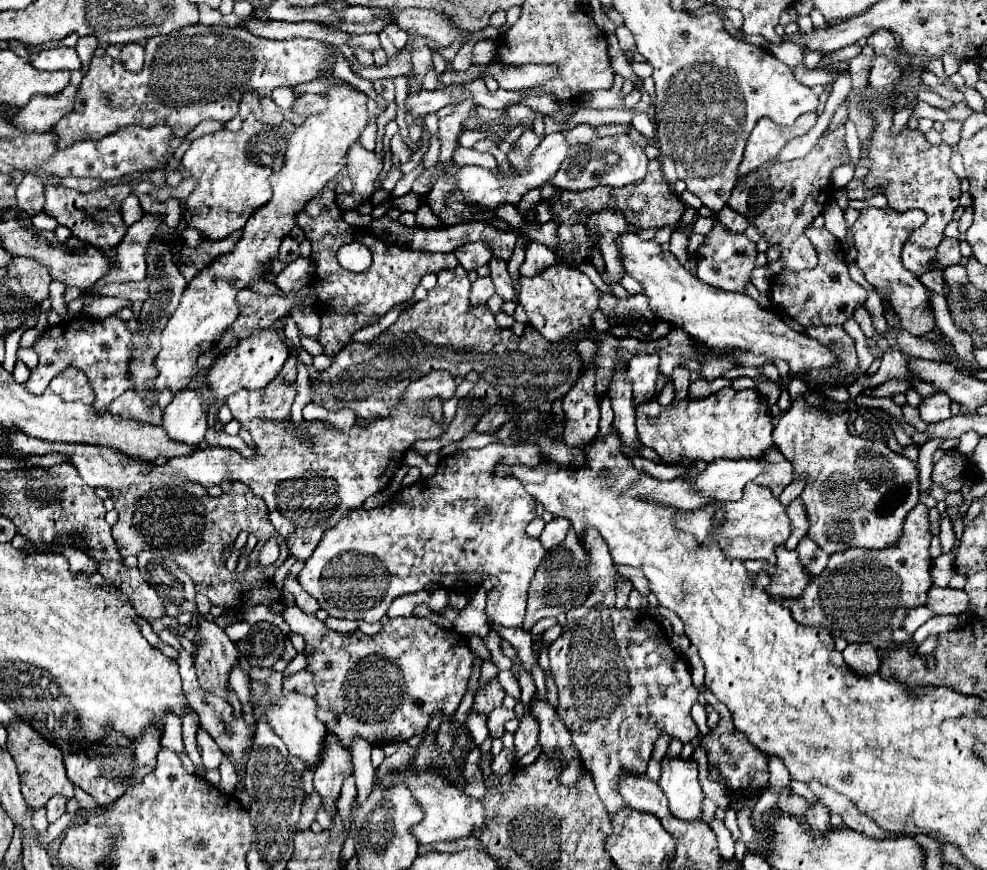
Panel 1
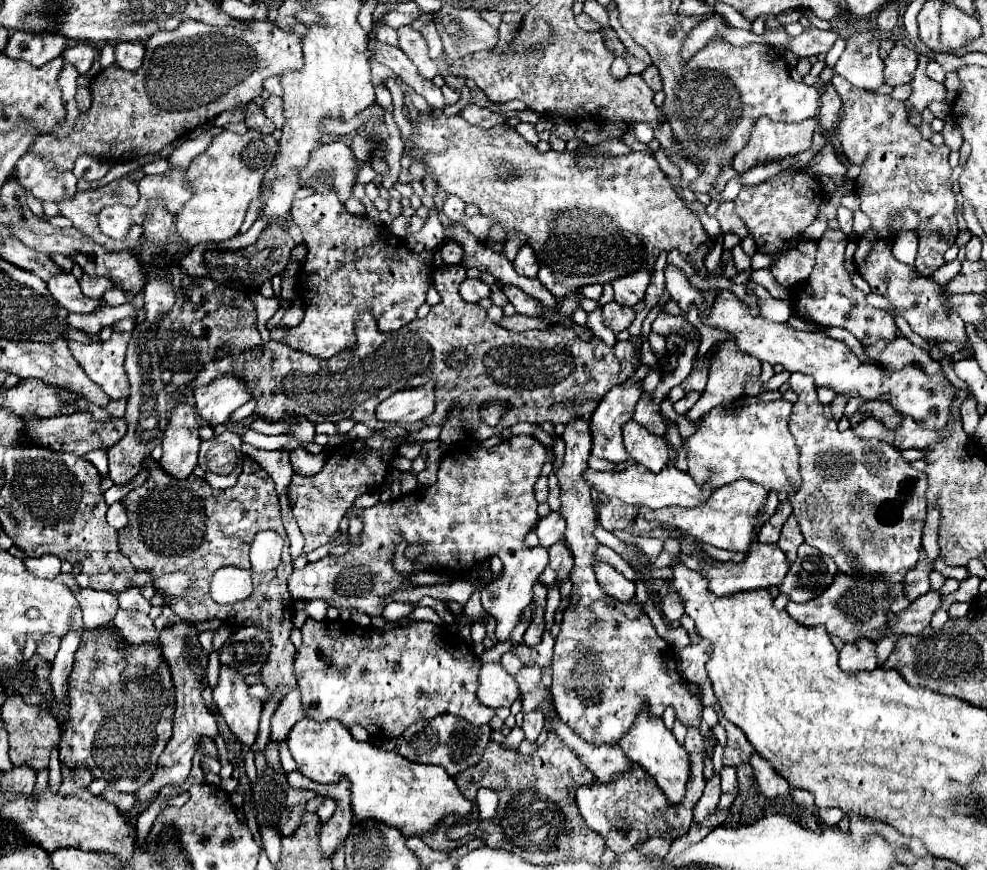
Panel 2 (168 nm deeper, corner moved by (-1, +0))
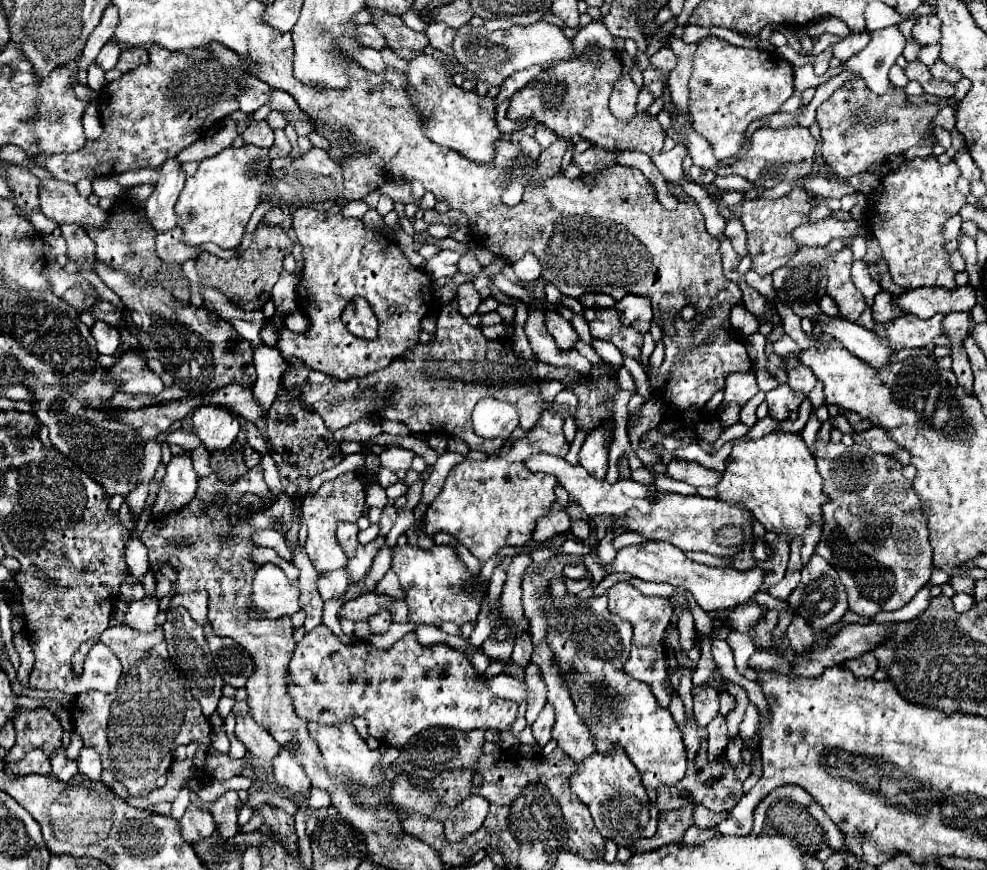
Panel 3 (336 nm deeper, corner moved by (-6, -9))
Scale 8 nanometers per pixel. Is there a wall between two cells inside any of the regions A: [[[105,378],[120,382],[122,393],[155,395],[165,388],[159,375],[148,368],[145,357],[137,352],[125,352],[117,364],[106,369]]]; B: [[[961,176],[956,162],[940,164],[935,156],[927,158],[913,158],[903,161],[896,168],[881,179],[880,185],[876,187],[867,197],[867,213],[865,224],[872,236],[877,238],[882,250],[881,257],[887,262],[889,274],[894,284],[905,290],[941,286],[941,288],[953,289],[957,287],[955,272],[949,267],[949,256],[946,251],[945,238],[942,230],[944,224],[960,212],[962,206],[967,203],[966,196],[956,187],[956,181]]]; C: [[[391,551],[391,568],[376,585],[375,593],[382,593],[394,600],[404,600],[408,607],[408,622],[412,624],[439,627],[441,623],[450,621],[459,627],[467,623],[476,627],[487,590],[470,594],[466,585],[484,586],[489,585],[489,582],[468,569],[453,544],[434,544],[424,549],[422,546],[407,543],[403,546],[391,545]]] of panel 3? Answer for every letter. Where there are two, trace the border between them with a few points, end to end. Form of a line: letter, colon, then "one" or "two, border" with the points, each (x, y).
A: one
B: one
C: two, border (391, 567), (399, 580), (399, 585), (405, 595), (404, 599)

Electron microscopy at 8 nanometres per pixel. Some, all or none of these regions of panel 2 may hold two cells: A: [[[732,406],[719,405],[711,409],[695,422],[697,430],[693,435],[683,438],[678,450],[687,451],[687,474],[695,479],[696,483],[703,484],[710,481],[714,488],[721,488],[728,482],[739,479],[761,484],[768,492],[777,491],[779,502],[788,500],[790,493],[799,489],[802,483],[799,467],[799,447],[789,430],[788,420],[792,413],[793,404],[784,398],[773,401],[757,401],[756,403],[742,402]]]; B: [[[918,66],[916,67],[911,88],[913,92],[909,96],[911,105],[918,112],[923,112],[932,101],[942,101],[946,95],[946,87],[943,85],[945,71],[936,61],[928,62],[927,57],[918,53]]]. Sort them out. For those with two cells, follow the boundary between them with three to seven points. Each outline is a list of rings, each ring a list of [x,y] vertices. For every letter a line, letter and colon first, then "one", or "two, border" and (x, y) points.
A: one
B: two, border (927, 61), (924, 69), (925, 74), (929, 78), (942, 83)

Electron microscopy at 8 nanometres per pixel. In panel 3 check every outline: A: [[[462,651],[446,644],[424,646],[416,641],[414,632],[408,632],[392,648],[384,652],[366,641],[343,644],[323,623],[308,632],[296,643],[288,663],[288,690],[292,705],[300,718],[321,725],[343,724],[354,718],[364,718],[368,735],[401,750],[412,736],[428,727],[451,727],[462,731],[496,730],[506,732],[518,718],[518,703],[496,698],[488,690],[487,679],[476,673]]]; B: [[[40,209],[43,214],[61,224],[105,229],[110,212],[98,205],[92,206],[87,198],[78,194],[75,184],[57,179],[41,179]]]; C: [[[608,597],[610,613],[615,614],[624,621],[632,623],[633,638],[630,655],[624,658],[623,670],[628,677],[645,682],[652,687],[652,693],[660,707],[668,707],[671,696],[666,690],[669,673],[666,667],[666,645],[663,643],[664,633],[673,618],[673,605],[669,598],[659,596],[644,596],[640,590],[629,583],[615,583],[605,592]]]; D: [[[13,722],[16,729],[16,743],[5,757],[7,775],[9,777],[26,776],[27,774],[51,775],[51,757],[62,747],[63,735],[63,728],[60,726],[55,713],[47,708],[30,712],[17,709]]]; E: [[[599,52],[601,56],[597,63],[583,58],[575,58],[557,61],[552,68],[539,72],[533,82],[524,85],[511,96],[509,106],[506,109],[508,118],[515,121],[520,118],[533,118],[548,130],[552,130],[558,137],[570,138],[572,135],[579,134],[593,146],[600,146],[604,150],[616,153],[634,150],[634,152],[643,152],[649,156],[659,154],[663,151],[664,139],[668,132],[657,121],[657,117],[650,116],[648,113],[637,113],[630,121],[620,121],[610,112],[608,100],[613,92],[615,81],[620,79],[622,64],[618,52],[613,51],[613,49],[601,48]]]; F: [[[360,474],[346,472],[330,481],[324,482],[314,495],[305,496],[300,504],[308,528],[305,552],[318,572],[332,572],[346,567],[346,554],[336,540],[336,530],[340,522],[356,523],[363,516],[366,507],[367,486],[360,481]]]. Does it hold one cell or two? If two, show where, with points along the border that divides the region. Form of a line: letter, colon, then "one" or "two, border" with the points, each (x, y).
A: one
B: one
C: one
D: two, border (50, 757), (40, 748), (34, 748), (30, 749), (17, 761), (7, 764)
E: one
F: one

